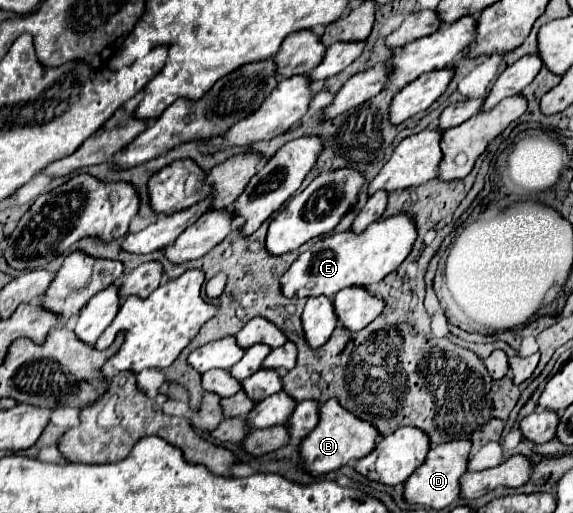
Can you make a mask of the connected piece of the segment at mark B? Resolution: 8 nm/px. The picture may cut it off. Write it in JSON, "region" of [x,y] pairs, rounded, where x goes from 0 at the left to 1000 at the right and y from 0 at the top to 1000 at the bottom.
{"region":[[[572,780],[569,788],[558,791],[555,830],[524,865],[524,889],[531,897],[531,912],[545,928],[583,920],[600,904],[628,897],[632,889],[646,885],[656,873],[660,850],[663,850],[660,834],[653,834],[649,827],[639,827],[639,819],[625,819],[625,811],[597,795],[590,780]]]}

